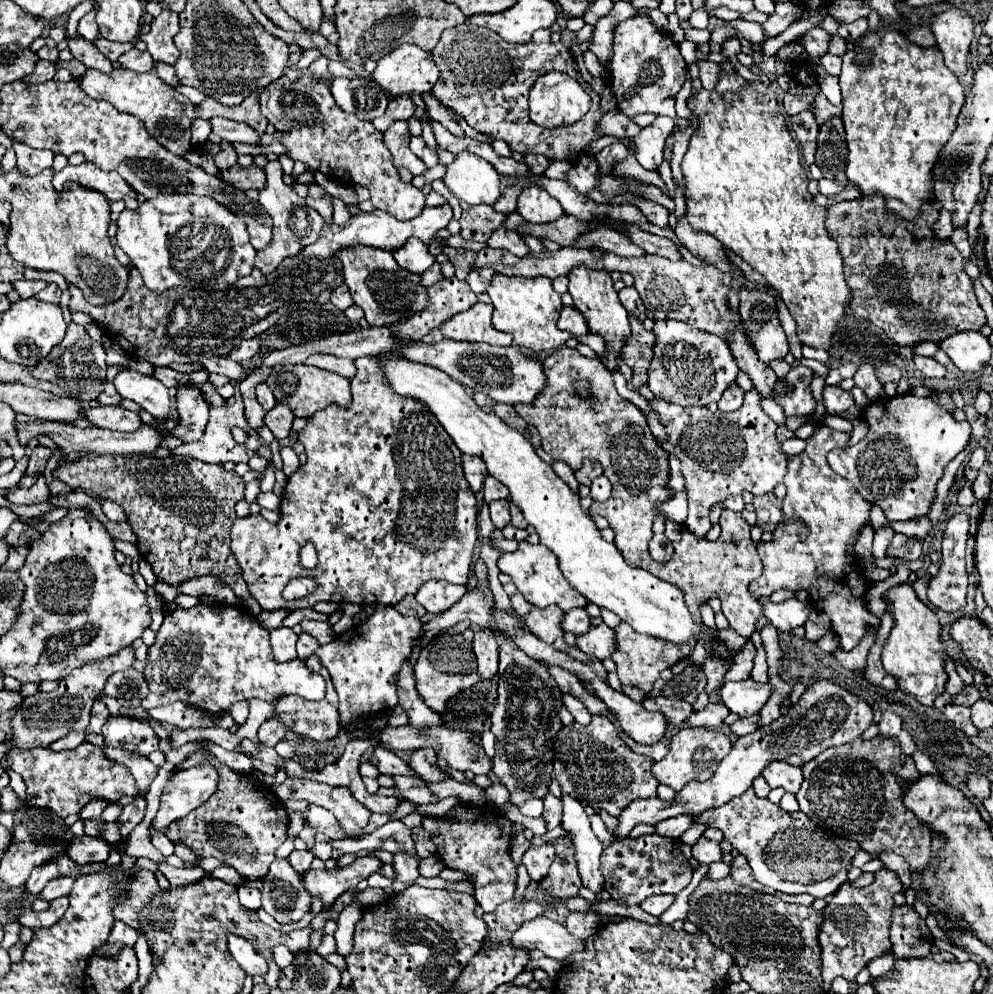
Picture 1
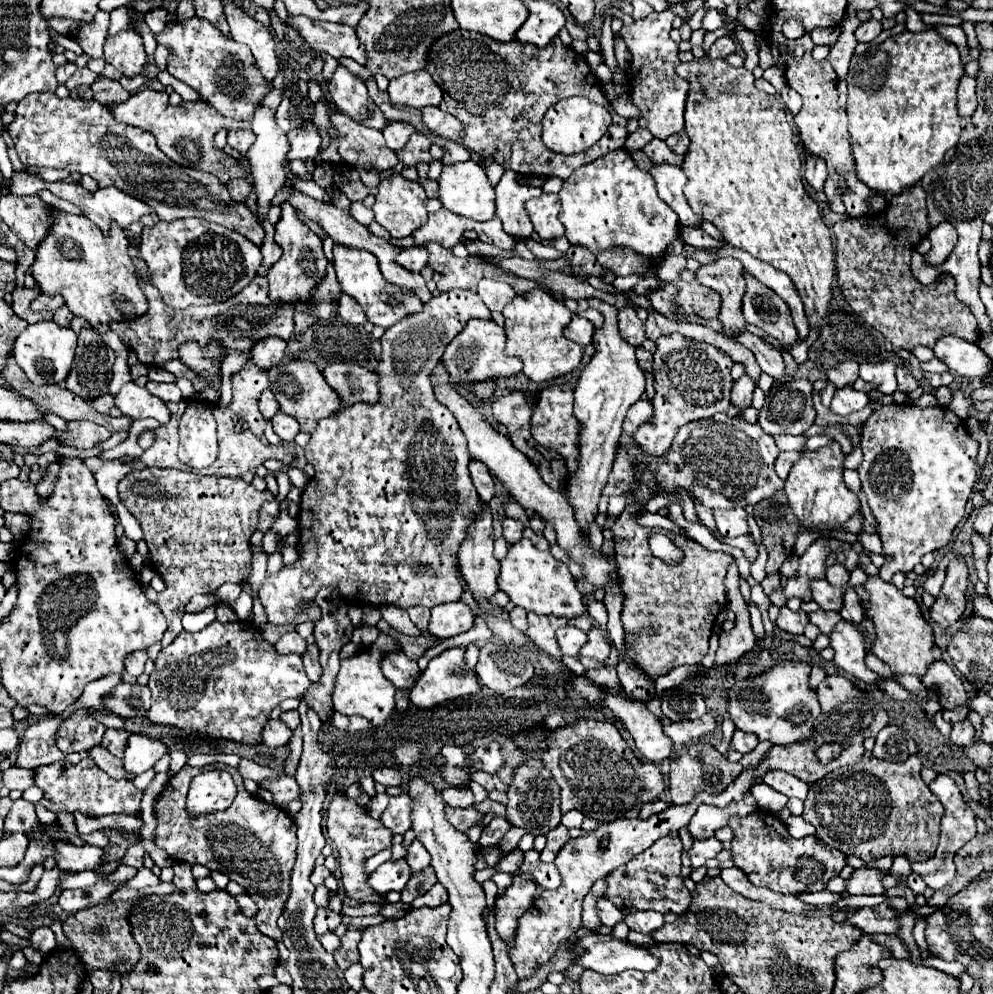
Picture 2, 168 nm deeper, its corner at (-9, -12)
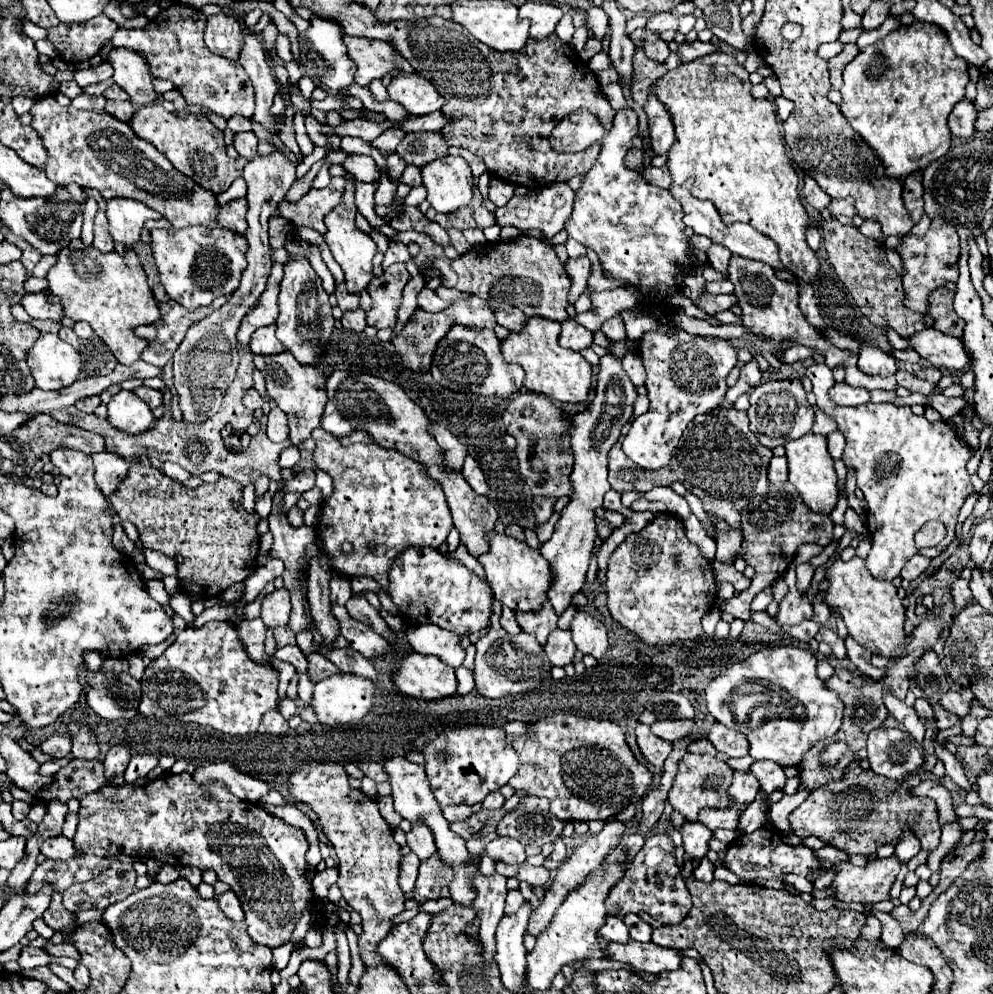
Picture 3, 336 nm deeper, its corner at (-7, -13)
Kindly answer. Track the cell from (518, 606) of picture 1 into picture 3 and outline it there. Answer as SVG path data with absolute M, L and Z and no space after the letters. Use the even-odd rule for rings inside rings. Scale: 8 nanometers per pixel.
M506 606L502 608L500 624L502 624L502 628L504 628L508 634L518 634L518 632L522 632L520 624L516 622L516 612L514 612L512 608L506 608Z

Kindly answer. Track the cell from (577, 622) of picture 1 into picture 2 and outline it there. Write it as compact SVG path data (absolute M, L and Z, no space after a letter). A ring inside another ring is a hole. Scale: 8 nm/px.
M564 625L556 631L556 639L560 645L560 651L568 657L578 657L580 647L586 643L586 633L572 627L572 625Z

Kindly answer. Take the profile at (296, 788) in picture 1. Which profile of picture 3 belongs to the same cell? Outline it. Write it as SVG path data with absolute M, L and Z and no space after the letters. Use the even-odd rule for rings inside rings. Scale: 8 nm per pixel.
M220 762L220 764L206 764L206 766L200 766L196 768L194 772L194 780L204 784L208 780L222 780L226 782L228 790L242 798L242 800L250 800L250 802L256 802L260 800L262 796L266 796L270 790L272 790L272 784L268 782L262 782L250 774L244 774L244 772L238 772L236 768L232 768L228 762Z

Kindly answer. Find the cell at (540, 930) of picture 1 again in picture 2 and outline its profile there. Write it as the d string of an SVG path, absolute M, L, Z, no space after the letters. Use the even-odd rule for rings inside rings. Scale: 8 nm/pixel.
M592 933L576 941L584 949L584 955L576 961L584 969L594 969L598 973L620 973L626 969L654 971L660 965L660 959L654 957L648 949L636 947L626 939L616 939L612 935Z

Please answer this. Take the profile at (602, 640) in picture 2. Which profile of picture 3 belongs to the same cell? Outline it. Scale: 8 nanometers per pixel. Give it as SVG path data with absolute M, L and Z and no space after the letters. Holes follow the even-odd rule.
M580 610L572 620L572 640L582 654L602 658L608 650L608 634L600 620Z

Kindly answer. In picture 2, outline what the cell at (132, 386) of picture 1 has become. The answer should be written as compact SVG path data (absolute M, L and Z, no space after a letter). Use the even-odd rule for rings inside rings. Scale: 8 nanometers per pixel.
M134 381L126 383L114 397L114 405L122 411L122 415L130 419L144 419L154 417L160 423L170 421L170 413L166 403L154 397L146 387L138 387Z

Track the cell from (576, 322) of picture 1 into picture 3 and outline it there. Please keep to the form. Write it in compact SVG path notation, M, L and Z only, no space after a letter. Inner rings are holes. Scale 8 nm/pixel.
M564 320L562 322L562 332L560 332L560 344L564 348L580 352L580 350L592 346L592 332L586 330L584 326L580 326L574 320Z

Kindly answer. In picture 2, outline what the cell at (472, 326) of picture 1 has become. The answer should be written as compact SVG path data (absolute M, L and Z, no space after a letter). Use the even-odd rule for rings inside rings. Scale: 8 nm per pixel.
M470 319L466 323L466 327L448 343L442 361L446 371L450 373L452 385L482 383L488 379L506 379L522 371L520 359L508 357L504 353L504 329L498 327L494 321L482 321L482 319Z

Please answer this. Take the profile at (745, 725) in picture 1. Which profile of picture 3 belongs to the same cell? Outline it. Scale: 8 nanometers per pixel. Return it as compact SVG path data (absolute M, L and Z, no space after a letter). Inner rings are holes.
M722 724L712 726L708 740L716 746L718 752L724 752L728 758L742 758L748 754L748 740L740 732L734 732Z

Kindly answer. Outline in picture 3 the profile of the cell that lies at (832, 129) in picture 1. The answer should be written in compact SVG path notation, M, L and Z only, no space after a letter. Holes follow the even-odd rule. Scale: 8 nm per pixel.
M847 197L846 200L833 199L828 210L833 218L839 218L840 216L853 218L856 215L852 197Z

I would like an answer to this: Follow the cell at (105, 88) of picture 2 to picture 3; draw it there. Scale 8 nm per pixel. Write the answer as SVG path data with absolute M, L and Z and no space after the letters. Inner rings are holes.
M106 100L104 110L106 110L108 114L112 114L114 118L128 122L130 116L138 110L138 106L136 106L136 104L130 104L130 100L124 100L124 102L120 102L120 100Z

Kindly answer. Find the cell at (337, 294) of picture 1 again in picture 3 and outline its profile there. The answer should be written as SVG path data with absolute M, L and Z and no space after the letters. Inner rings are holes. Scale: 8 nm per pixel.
M356 308L356 310L350 310L350 312L344 312L342 316L342 326L346 330L354 330L354 332L362 332L366 328L366 312L362 308Z

